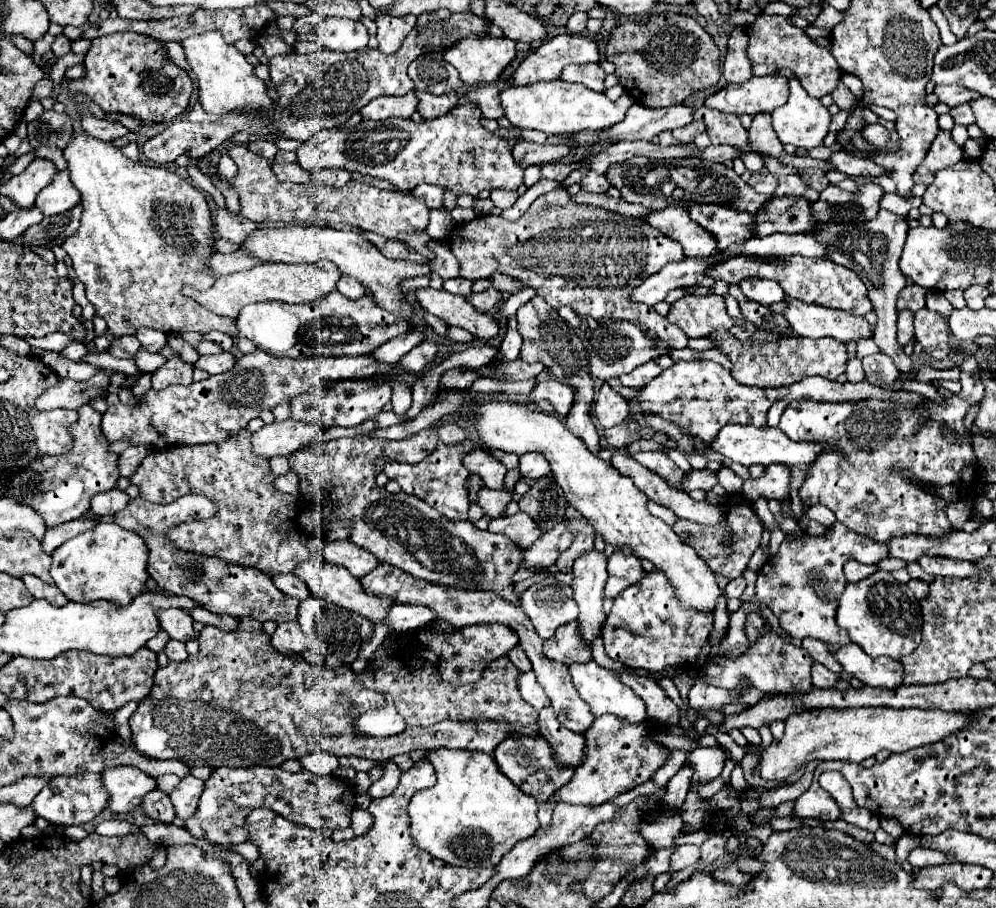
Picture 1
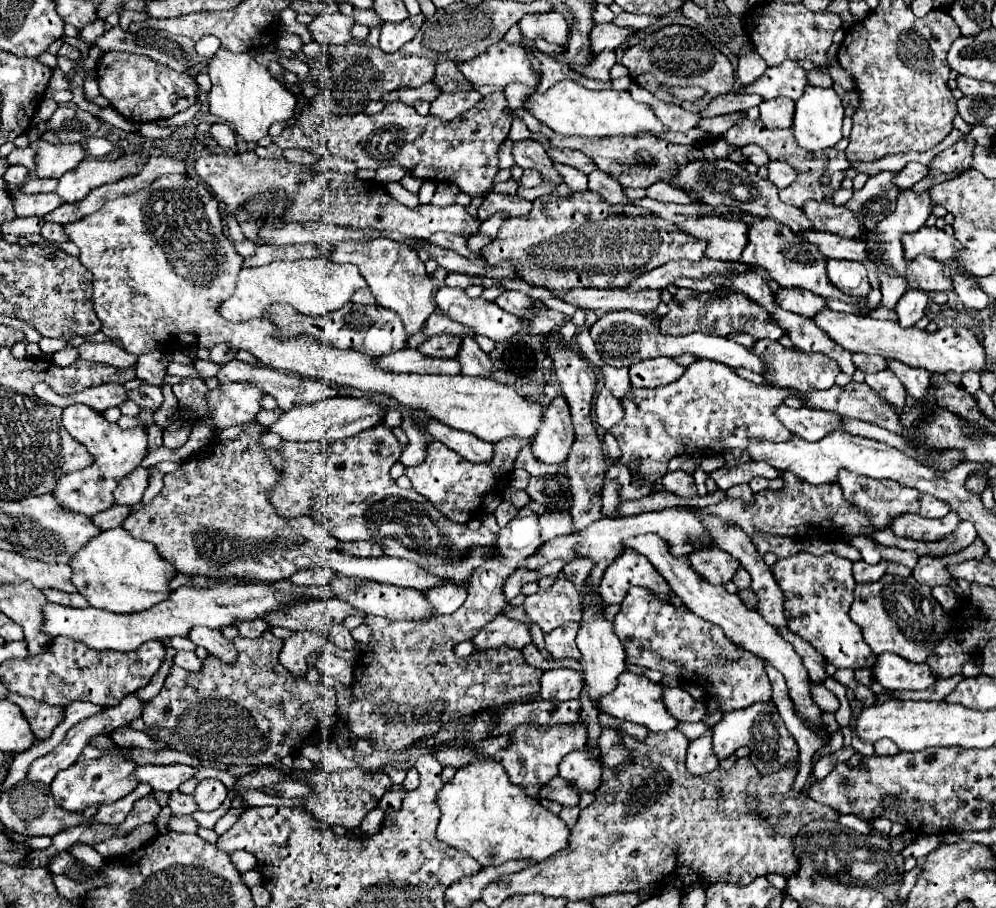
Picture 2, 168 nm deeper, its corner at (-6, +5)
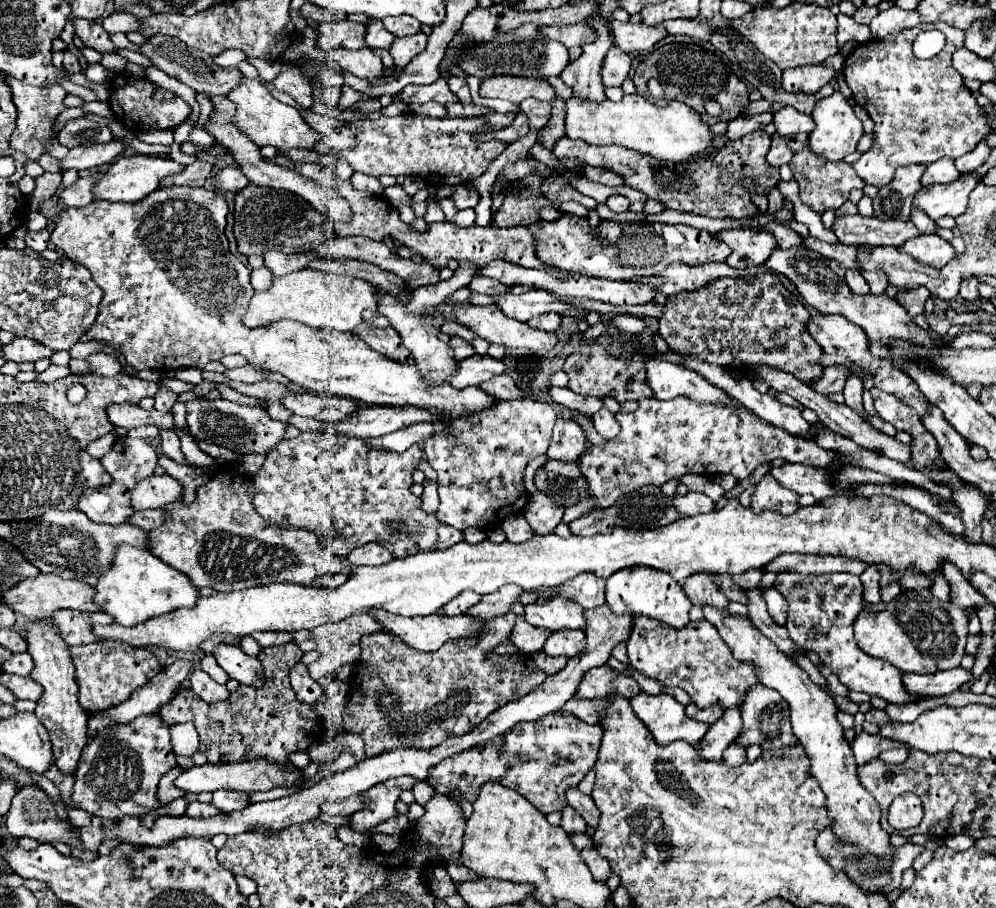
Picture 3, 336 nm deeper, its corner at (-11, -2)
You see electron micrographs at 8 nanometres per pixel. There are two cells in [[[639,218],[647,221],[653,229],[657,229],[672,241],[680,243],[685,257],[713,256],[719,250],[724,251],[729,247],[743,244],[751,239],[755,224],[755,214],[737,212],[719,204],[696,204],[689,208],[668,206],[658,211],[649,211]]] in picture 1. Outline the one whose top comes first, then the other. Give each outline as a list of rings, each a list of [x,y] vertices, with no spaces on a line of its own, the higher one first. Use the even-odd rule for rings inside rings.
[[[696,204],[687,208],[698,225],[715,237],[719,250],[726,250],[751,239],[755,214],[737,212],[726,205]]]
[[[668,206],[649,211],[639,218],[672,241],[680,243],[685,257],[713,256],[719,251],[715,237],[691,219],[687,208]]]

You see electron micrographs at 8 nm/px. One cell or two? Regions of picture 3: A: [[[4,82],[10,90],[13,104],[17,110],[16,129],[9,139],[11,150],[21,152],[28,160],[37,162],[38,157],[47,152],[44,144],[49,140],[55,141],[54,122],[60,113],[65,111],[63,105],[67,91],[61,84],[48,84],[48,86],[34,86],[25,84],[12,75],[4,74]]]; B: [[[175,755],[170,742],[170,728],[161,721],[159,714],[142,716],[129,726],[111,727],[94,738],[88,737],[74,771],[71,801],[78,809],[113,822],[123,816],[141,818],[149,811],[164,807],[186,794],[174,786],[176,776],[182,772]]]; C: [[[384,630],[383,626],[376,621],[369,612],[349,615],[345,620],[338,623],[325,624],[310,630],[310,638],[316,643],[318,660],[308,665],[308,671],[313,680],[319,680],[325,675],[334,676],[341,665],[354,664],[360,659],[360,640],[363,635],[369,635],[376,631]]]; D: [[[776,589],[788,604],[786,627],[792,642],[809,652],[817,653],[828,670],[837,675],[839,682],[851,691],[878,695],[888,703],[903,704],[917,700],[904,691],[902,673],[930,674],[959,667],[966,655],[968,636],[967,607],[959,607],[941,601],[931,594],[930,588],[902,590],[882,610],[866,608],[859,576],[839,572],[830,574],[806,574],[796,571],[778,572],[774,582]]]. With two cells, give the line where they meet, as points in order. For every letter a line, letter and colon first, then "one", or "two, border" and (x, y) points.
A: one
B: two, border (177, 766), (171, 768), (158, 781), (156, 791), (158, 807)
C: one
D: two, border (864, 606), (853, 621), (853, 636), (856, 643), (872, 657), (884, 658), (902, 672)

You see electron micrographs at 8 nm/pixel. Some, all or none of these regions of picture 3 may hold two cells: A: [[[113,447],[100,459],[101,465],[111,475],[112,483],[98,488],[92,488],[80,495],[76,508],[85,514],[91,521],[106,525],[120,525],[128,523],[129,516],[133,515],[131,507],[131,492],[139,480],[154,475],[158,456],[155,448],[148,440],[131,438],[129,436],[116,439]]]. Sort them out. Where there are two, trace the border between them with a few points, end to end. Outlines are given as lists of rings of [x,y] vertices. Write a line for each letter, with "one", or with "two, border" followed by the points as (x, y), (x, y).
A: one

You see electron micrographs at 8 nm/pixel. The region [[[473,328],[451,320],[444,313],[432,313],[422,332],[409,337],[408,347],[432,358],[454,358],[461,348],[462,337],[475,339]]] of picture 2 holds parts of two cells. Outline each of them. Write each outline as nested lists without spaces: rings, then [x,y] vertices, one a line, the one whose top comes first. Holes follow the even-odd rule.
[[[435,312],[425,322],[425,327],[422,329],[422,332],[409,337],[408,347],[417,349],[418,345],[422,345],[426,340],[429,340],[430,336],[438,334],[450,334],[472,339],[475,339],[475,336],[477,336],[473,328],[466,327],[455,320],[451,320],[444,313]]]
[[[438,334],[430,336],[417,350],[432,358],[454,358],[461,348],[462,337],[450,334]]]

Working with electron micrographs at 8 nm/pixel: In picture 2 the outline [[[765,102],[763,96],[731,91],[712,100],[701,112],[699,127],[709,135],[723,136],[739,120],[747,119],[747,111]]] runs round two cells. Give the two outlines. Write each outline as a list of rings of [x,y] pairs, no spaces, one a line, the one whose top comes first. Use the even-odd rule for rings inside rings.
[[[731,91],[729,94],[723,94],[712,100],[701,112],[701,119],[728,113],[742,113],[742,111],[748,111],[750,108],[759,107],[762,102],[765,102],[763,96]]]
[[[747,111],[728,113],[713,118],[700,119],[699,127],[709,135],[723,136],[729,128],[733,128],[739,120],[747,119]]]

